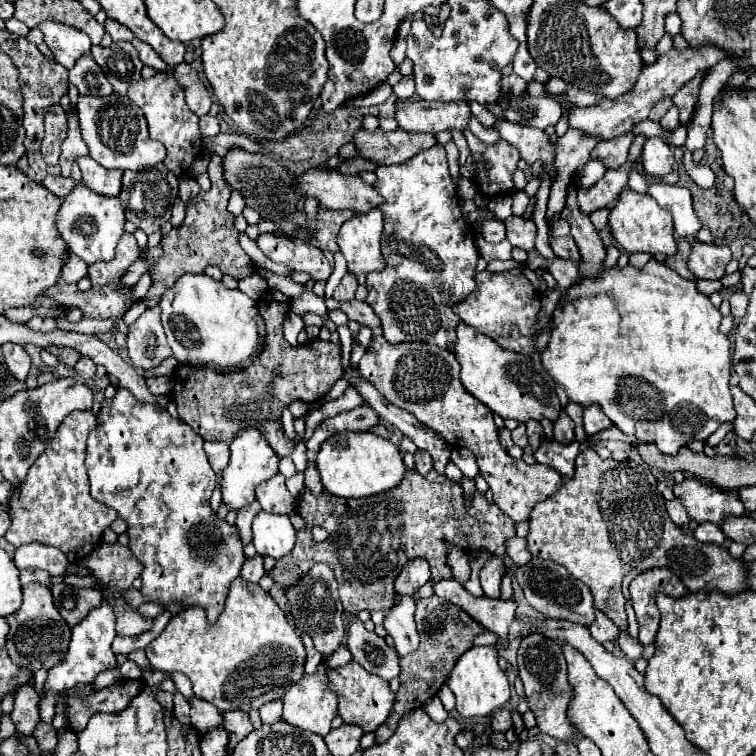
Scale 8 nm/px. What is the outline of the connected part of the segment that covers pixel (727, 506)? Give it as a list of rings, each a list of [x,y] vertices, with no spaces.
[[[686,478],[682,484],[674,486],[676,498],[680,498],[688,514],[696,522],[714,522],[720,524],[724,514],[744,516],[744,504],[730,492],[722,492],[698,478]]]

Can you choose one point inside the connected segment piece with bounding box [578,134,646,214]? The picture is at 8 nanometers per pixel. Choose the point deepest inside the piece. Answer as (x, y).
(605, 192)

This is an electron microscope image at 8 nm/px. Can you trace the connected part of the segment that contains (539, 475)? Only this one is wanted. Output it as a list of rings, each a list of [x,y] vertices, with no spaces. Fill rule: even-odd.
[[[376,336],[370,350],[362,356],[358,372],[362,378],[372,382],[390,404],[414,414],[424,426],[438,432],[450,446],[468,448],[476,456],[480,474],[488,482],[496,506],[514,522],[528,520],[532,508],[560,488],[562,478],[556,470],[544,464],[528,466],[506,452],[498,440],[492,410],[464,390],[460,382],[460,364],[450,350],[426,342],[390,344],[384,336]]]

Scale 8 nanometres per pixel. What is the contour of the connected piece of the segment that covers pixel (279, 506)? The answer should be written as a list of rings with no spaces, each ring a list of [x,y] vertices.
[[[280,472],[256,488],[256,500],[268,514],[292,514],[296,510],[296,498],[286,490],[284,476]]]

